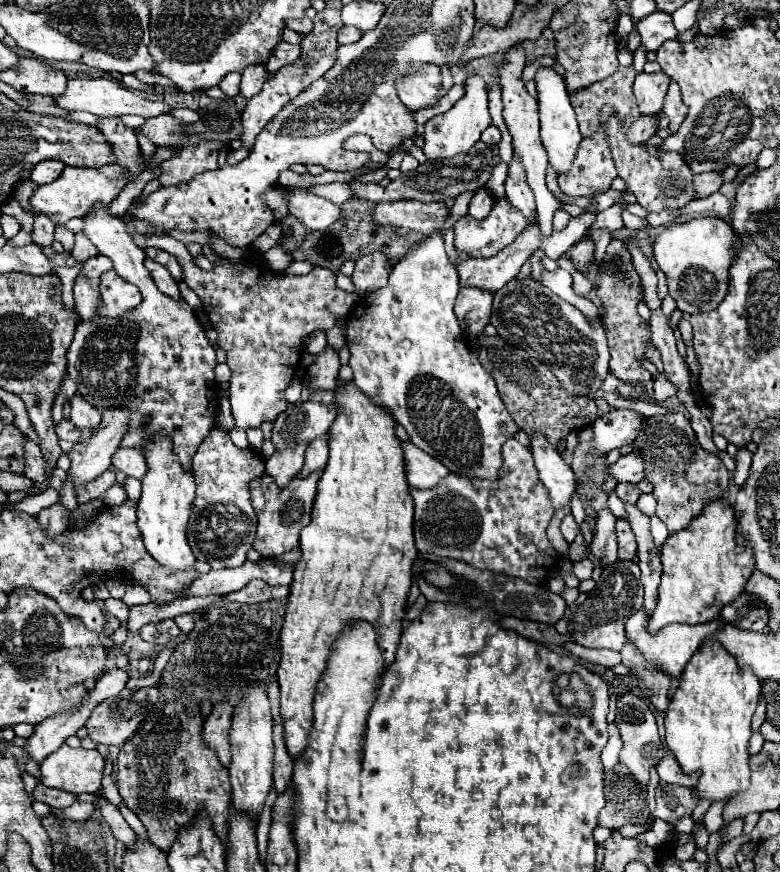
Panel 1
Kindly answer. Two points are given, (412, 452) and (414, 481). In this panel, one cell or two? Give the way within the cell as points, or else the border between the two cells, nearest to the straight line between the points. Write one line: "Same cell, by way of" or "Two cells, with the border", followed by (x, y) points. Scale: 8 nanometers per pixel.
Same cell, by way of (419, 467)

